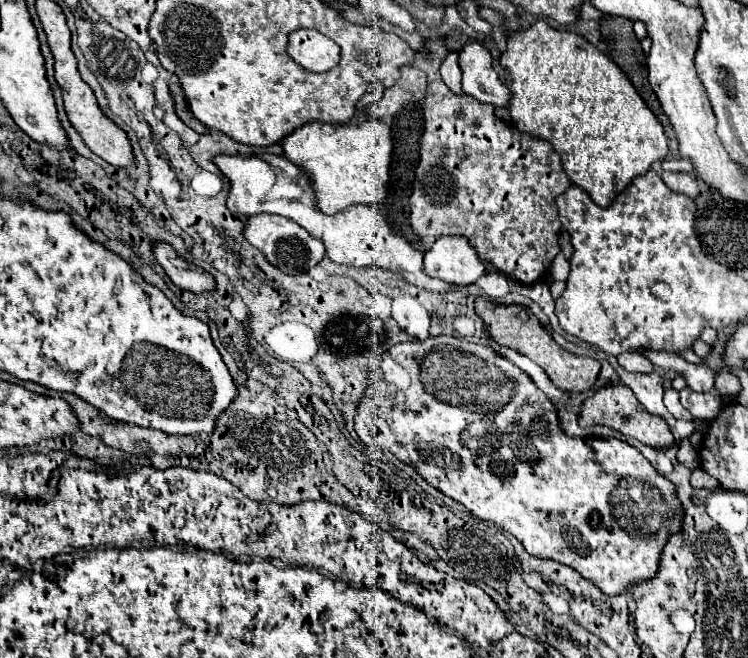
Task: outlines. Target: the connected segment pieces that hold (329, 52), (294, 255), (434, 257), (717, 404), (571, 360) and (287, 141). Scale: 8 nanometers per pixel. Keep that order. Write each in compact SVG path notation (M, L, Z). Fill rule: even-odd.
M295 30L289 34L287 54L311 72L331 70L339 62L341 48L317 30Z
M255 214L247 218L245 230L243 230L245 240L255 246L257 250L261 250L265 254L265 258L279 270L287 272L287 274L299 274L305 272L313 266L317 266L321 262L321 258L325 256L325 248L319 240L311 238L311 234L301 228L299 224L295 224L293 220L281 218L279 214Z
M443 236L427 250L425 272L457 286L469 286L485 274L485 266L465 238Z
M685 388L679 392L679 400L693 414L693 418L701 420L713 420L721 410L721 398L715 392L699 394L691 388Z
M481 296L475 300L475 312L485 322L489 336L499 346L515 348L517 352L531 358L535 364L539 364L545 370L545 374L551 378L551 382L559 390L563 390L563 392L585 392L585 390L593 388L593 384L597 382L597 374L601 368L599 362L595 358L583 358L583 356L575 356L575 354L563 350L547 334L547 330L541 326L541 322L535 318L535 314L531 314L523 306L503 306L503 304L489 302L487 298Z
M381 120L363 124L309 122L281 140L283 156L311 178L317 210L337 214L353 204L377 204L387 196L391 164L391 130Z

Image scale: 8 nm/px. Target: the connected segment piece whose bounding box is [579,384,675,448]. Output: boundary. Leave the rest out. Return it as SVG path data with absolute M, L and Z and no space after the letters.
M625 384L603 386L581 404L579 426L585 428L585 426L595 426L595 424L609 426L609 428L613 428L625 436L631 436L651 448L669 448L675 444L675 438L673 438L667 422L659 416L651 416L647 410L641 410L641 402L637 402L637 398L633 398L633 392Z

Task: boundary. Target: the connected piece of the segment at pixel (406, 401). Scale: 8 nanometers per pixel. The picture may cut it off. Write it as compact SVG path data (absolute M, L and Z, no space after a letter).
M437 336L437 338L427 338L423 342L413 340L413 342L403 342L393 346L391 350L387 350L381 356L379 368L375 368L371 372L371 384L365 388L367 398L359 400L357 406L357 414L355 414L355 432L357 436L367 442L367 444L377 444L381 448L387 448L389 452L395 454L397 460L401 460L403 464L415 468L415 472L425 478L431 486L435 486L437 490L441 490L445 496L461 502L469 512L473 512L477 518L485 520L485 522L493 522L499 528L503 528L505 532L513 534L525 548L525 552L529 552L531 556L537 558L551 558L557 560L561 564L567 564L571 568L575 568L581 576L593 580L605 594L615 596L621 590L629 588L631 584L639 582L639 580L647 580L657 572L659 566L659 556L661 550L665 546L667 534L675 532L681 528L681 508L677 502L677 494L675 494L675 486L663 478L643 456L637 448L629 446L623 440L617 438L569 438L567 434L563 434L559 420L557 420L557 412L553 408L553 404L547 400L547 396L535 386L533 394L519 394L517 392L517 380L511 380L505 376L505 372L497 366L497 362L489 362L489 360L497 360L497 354L493 352L491 346L483 346L483 344L471 344L463 338L453 338L453 336Z

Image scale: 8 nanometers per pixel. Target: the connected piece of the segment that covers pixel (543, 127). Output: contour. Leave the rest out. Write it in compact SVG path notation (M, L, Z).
M539 20L531 28L509 36L507 50L501 56L501 66L507 74L505 84L511 90L509 112L513 124L521 132L547 140L561 156L563 170L571 182L583 188L599 206L609 206L633 178L645 174L653 162L667 156L667 138L659 120L647 108L623 70L583 36L555 30Z

